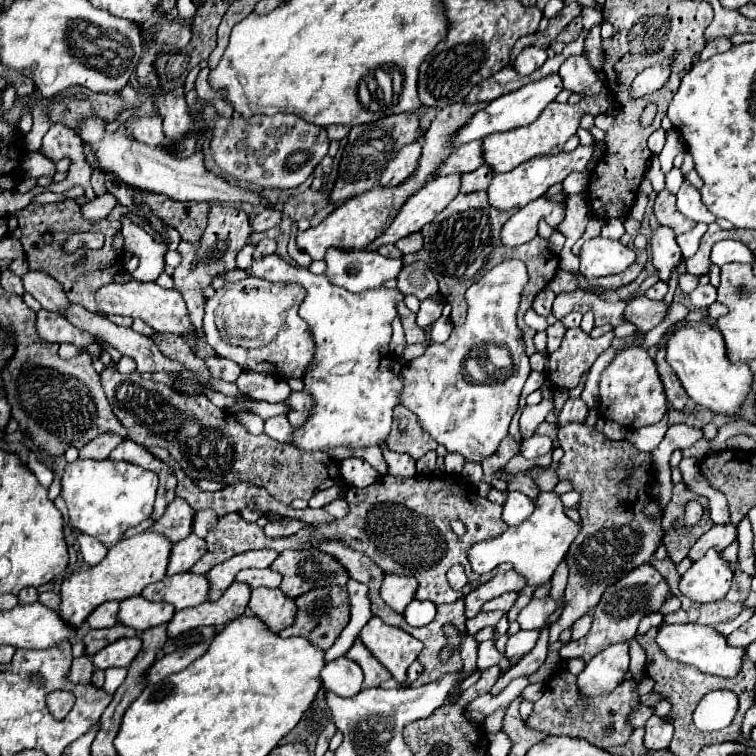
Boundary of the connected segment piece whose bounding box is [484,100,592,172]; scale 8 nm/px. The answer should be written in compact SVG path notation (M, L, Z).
M580 100L578 104L552 102L538 116L538 120L532 122L530 126L514 128L510 132L492 134L490 138L484 138L484 160L486 160L486 164L490 164L494 168L494 172L508 172L508 170L516 168L518 164L526 162L528 158L546 156L546 154L558 154L558 152L562 152L566 140L576 134L578 124L580 124L580 118L586 116L586 114L592 114L586 100Z

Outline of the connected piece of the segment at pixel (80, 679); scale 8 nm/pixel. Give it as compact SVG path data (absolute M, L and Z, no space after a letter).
M88 656L74 658L72 666L70 666L70 682L74 682L74 684L88 684L92 672L94 672L94 666L92 666L92 660Z

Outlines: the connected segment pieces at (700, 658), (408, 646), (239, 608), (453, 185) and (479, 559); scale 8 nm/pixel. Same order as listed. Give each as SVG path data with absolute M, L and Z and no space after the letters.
M666 624L656 636L656 644L666 652L668 658L678 660L682 664L692 664L706 674L722 678L734 678L740 672L742 660L746 656L746 650L730 646L724 634L716 632L712 626L700 624Z
M374 616L362 628L360 640L380 660L380 664L390 670L390 674L398 682L406 680L408 666L416 660L416 654L422 650L422 642L406 634L402 628L382 622L382 618L378 616Z
M234 582L216 602L206 602L176 612L168 622L170 638L198 626L224 626L232 622L234 618L246 612L250 602L250 592L252 592L250 586L246 586L244 582Z
M450 174L450 176L438 176L430 180L422 190L418 190L414 196L406 200L394 222L388 226L388 230L376 238L368 250L376 250L382 244L396 242L412 232L422 230L436 214L440 214L456 196L458 196L458 186L460 186L460 174Z
M544 492L536 498L536 510L524 524L508 528L498 538L472 546L468 550L468 558L472 562L472 570L477 574L486 574L491 571L491 568L502 562L512 562L514 570L524 576L526 584L538 588L542 584L552 582L556 568L564 560L570 544L574 542L574 538L578 534L580 534L580 522L574 522L566 516L558 494Z

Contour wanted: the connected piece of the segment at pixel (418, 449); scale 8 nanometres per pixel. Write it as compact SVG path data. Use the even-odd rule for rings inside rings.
M401 403L394 409L393 419L394 424L390 432L390 440L388 440L390 450L408 452L410 456L414 456L418 460L428 450L434 450L438 446L438 442L434 442L434 438L430 438L430 434L426 434L426 430L422 430L422 426L418 426L418 420L414 418L412 411ZM401 418L408 420L408 426L406 426L404 432L401 432L398 428L398 421Z

